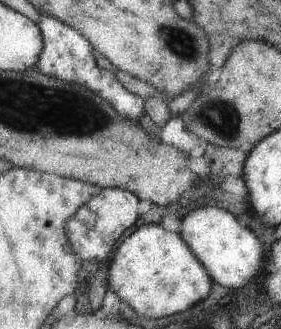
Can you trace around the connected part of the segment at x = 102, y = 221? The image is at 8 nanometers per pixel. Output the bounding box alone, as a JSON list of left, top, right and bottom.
[66,187,141,267]

